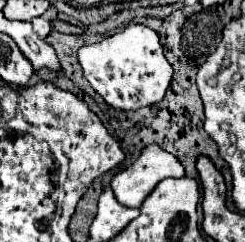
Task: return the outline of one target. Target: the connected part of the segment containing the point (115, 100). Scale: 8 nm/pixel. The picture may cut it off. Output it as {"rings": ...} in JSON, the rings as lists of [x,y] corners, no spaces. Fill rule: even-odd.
{"rings":[[[138,23],[126,25],[100,43],[78,49],[78,63],[92,89],[114,109],[142,109],[162,101],[172,79],[172,67],[162,53],[158,33]]]}

